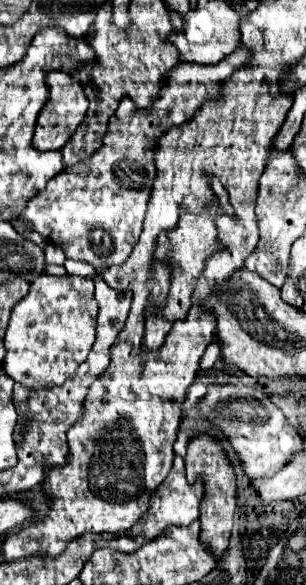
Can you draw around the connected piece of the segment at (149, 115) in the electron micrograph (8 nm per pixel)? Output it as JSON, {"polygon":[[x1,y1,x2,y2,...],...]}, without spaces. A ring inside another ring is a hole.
{"polygon":[[238,48,232,56,226,56,214,66,180,62,164,76,164,86,150,108,138,108,130,98,124,98,110,118,102,146,92,154,92,158,66,168,60,176,54,176,46,188,28,202,22,218,26,218,46,240,52,234,52,244,58,244,70,260,82,260,102,268,124,264,142,232,146,204,156,176,156,138,170,126,188,122,192,112,196,112,204,100,216,96,214,92,220,90,220,80,244,66,246,60,248,54]]}

